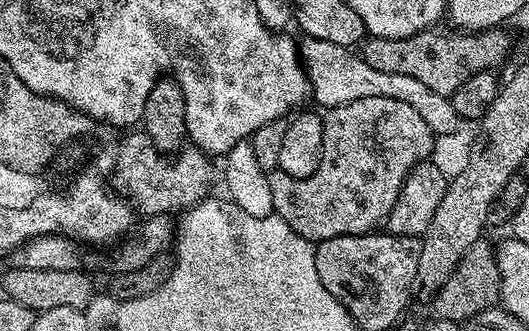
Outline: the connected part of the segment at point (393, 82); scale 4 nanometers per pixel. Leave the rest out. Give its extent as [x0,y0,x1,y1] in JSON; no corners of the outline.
[298,37,462,135]

